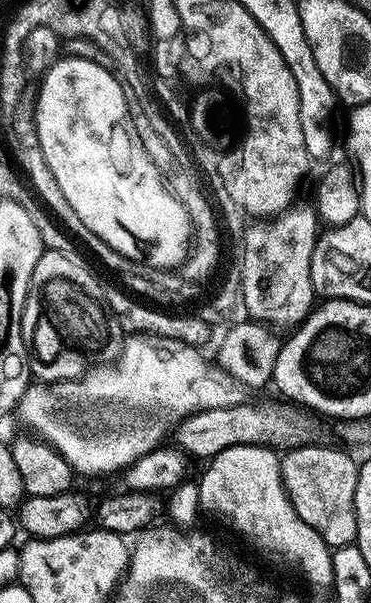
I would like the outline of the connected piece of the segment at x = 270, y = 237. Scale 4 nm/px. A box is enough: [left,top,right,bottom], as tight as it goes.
[241,204,320,328]

